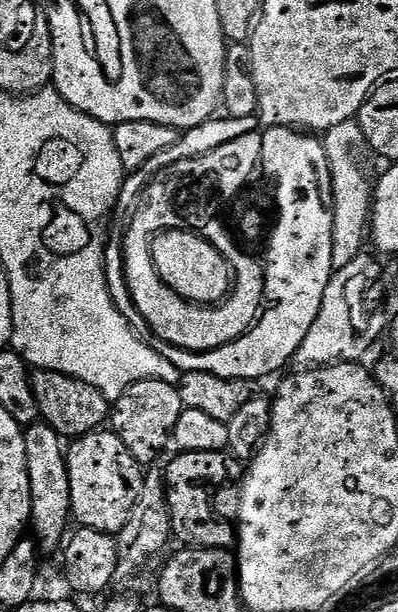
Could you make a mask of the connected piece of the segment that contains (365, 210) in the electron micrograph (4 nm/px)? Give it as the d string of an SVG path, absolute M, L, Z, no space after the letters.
M354 119L346 120L337 126L326 129L321 136L323 154L327 157L331 174L331 199L335 210L335 221L333 222L333 266L335 269L347 266L364 251L363 234L365 238L365 229L368 227L369 217L372 214L372 185L367 185L366 174L355 165L355 143L360 143L360 140L361 133L358 123Z

